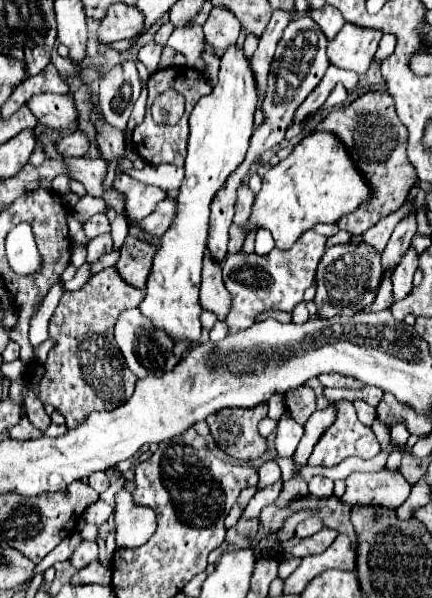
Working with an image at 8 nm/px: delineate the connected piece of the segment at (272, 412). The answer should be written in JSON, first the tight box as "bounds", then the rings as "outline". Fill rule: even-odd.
{"bounds":[267,394,285,421],"outline":[[[282,394],[273,395],[267,402],[267,416],[273,420],[279,421],[282,414],[285,412],[284,396]]]}

